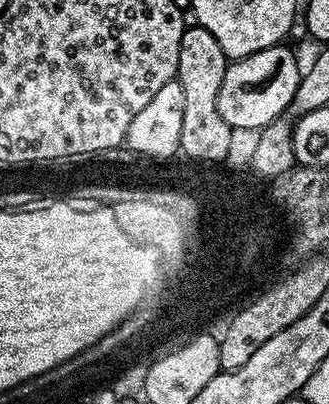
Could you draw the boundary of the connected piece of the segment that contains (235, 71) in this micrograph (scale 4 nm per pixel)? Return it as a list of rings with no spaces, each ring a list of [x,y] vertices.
[[[288,45],[262,49],[244,59],[229,62],[222,89],[218,89],[218,113],[237,132],[263,129],[283,116],[293,97],[301,90],[302,65]]]

